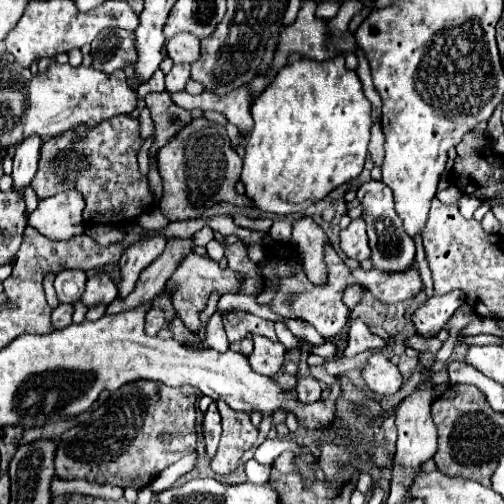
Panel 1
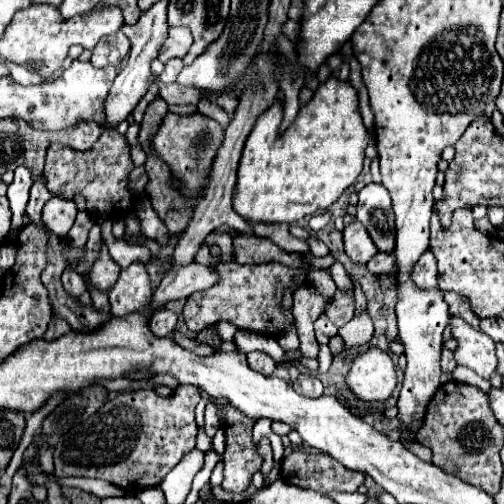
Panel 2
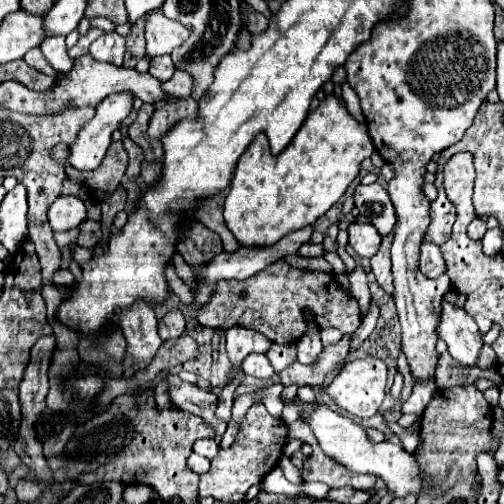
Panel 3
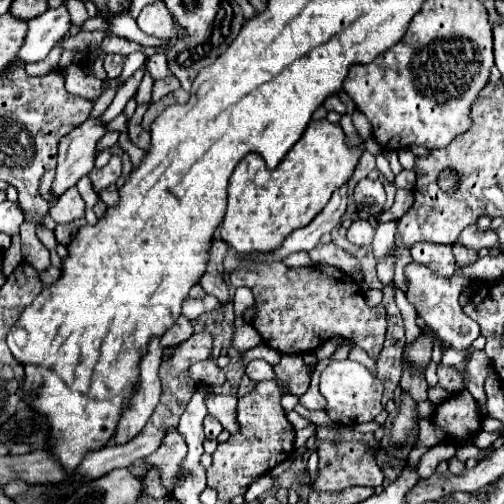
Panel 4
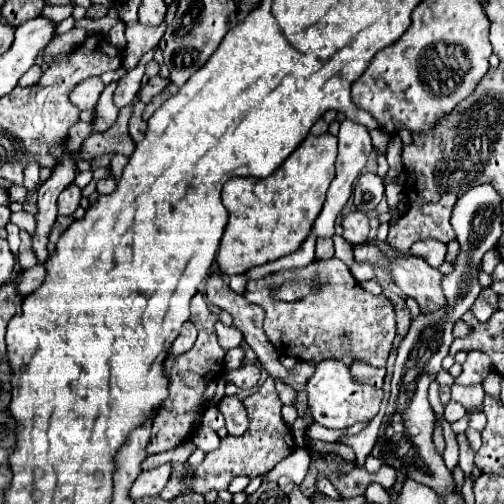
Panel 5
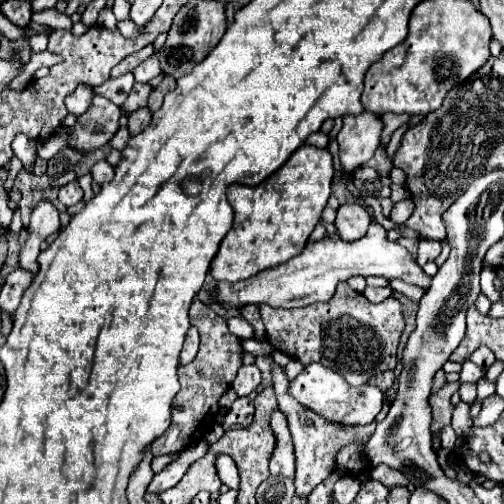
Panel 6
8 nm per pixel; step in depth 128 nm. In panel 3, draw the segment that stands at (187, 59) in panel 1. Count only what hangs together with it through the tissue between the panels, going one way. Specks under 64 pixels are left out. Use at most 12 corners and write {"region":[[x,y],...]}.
{"region":[[162,10],[148,14],[144,36],[150,58],[170,54],[190,30]]}

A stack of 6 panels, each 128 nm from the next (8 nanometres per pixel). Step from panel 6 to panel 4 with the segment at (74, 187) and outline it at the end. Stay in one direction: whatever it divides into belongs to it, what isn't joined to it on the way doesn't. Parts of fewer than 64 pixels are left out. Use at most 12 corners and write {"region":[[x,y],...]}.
{"region":[[72,186],[50,208],[56,224],[84,218],[84,200]]}

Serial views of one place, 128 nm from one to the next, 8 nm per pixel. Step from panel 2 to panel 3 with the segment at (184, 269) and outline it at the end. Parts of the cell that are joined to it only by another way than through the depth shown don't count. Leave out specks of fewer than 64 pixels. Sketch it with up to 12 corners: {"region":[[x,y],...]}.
{"region":[[314,226],[268,248],[220,252],[198,284],[246,280],[276,260],[298,254]]}

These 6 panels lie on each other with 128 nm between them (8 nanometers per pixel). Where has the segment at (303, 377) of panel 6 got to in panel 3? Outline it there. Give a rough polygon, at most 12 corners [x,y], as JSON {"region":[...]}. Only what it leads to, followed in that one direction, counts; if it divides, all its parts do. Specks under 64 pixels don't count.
{"region":[[350,360],[328,386],[342,410],[370,418],[386,396],[386,364]]}

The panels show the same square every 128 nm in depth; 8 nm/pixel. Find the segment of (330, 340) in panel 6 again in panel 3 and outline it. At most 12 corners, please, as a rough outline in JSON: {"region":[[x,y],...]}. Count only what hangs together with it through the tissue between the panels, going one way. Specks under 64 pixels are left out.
{"region":[[284,260],[220,282],[202,326],[244,326],[294,344],[318,328],[352,334],[356,298],[334,274]]}

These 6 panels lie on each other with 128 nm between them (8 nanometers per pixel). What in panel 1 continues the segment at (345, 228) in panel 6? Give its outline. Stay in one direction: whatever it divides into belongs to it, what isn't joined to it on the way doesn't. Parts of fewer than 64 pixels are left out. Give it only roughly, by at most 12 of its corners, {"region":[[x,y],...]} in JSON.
{"region":[[352,220],[340,232],[340,248],[358,262],[370,258],[366,224]]}

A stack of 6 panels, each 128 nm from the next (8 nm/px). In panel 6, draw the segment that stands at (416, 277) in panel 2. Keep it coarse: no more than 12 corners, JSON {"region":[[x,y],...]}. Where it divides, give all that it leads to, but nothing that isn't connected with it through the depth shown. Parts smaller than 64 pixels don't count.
{"region":[[420,240],[416,262],[424,266],[440,256],[438,240]]}

